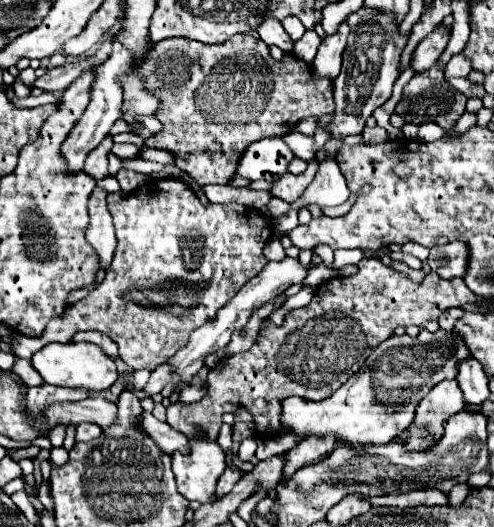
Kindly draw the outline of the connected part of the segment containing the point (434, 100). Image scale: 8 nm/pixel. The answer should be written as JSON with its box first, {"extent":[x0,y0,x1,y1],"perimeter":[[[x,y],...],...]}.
{"extent":[395,55,467,129],"perimeter":[[[441,55],[437,59],[437,63],[423,71],[423,73],[415,73],[413,79],[405,85],[403,89],[403,97],[401,101],[395,105],[395,113],[403,115],[405,123],[415,123],[415,125],[421,125],[421,123],[427,123],[427,121],[435,121],[439,123],[443,129],[451,129],[459,117],[465,113],[465,103],[467,103],[467,97],[463,93],[459,93],[457,89],[453,89],[447,81],[445,81],[445,63],[447,63],[447,57]]]}

